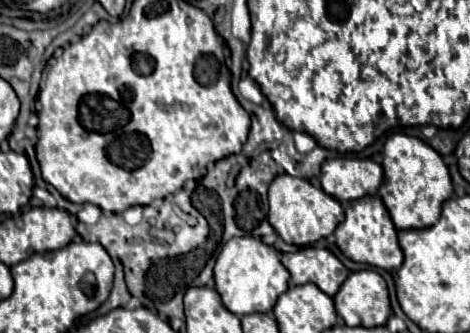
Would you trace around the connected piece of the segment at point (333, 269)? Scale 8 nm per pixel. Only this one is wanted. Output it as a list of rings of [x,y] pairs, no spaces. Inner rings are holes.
[[[304,246],[294,253],[282,253],[280,259],[290,271],[294,285],[314,283],[330,297],[334,297],[334,293],[348,277],[348,269],[328,249]]]

